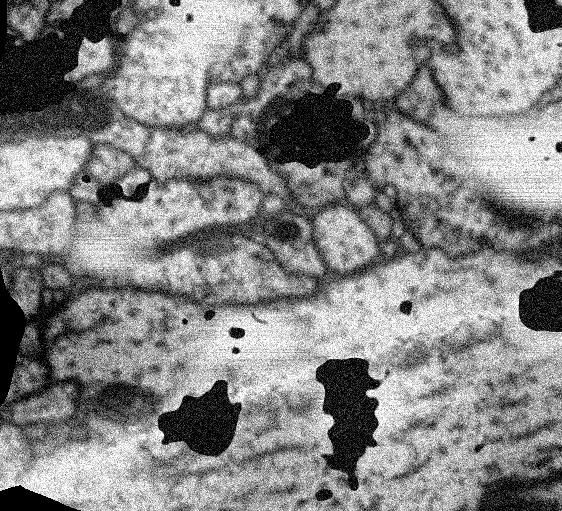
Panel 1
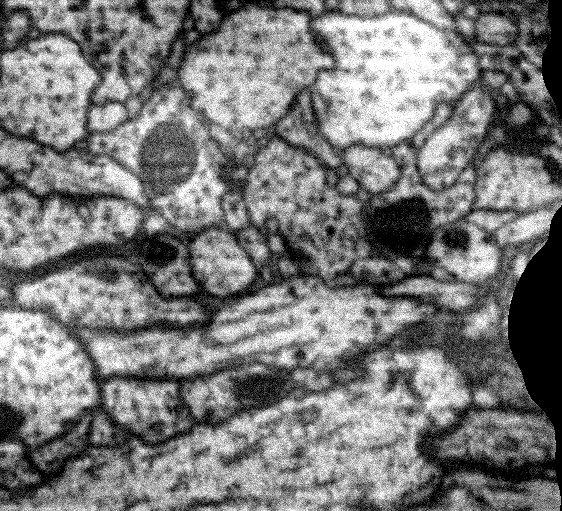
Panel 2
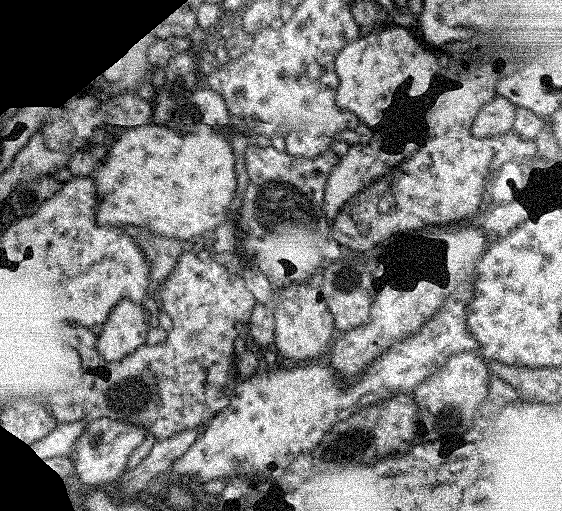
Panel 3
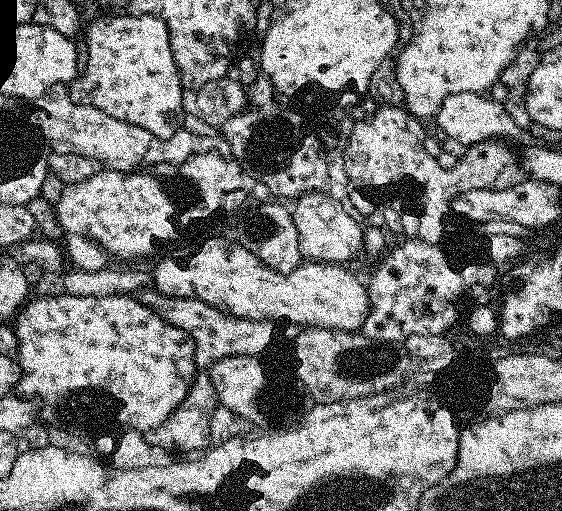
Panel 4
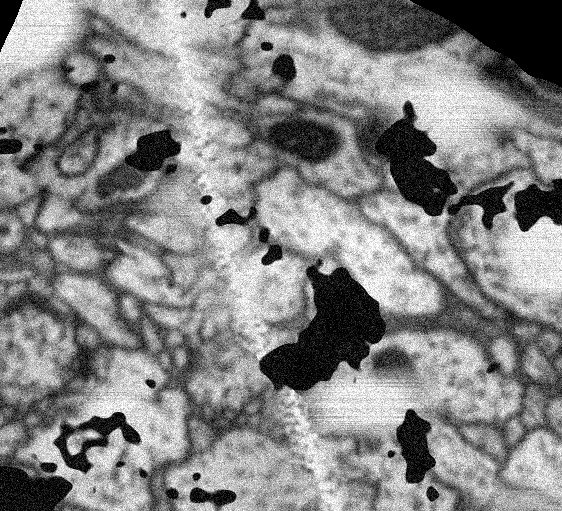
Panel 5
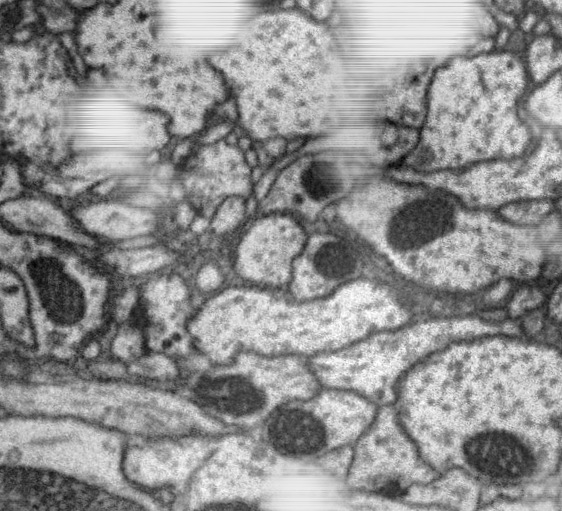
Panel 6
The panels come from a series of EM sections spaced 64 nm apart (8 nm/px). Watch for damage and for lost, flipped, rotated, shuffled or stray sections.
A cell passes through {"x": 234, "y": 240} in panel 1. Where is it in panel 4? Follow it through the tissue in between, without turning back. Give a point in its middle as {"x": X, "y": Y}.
{"x": 222, "y": 273}

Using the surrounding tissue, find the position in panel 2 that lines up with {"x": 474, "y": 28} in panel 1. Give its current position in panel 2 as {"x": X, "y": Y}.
{"x": 361, "y": 57}

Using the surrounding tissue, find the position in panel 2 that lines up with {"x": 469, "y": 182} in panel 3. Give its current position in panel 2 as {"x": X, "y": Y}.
{"x": 0, "y": 246}

